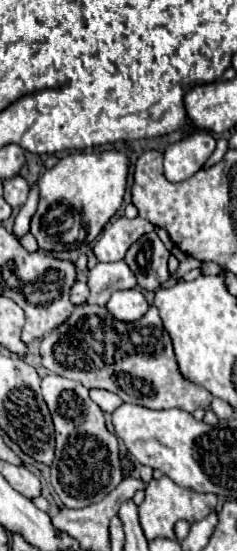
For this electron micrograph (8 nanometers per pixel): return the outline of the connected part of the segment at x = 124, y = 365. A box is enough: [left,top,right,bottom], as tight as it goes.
[39,304,213,412]

